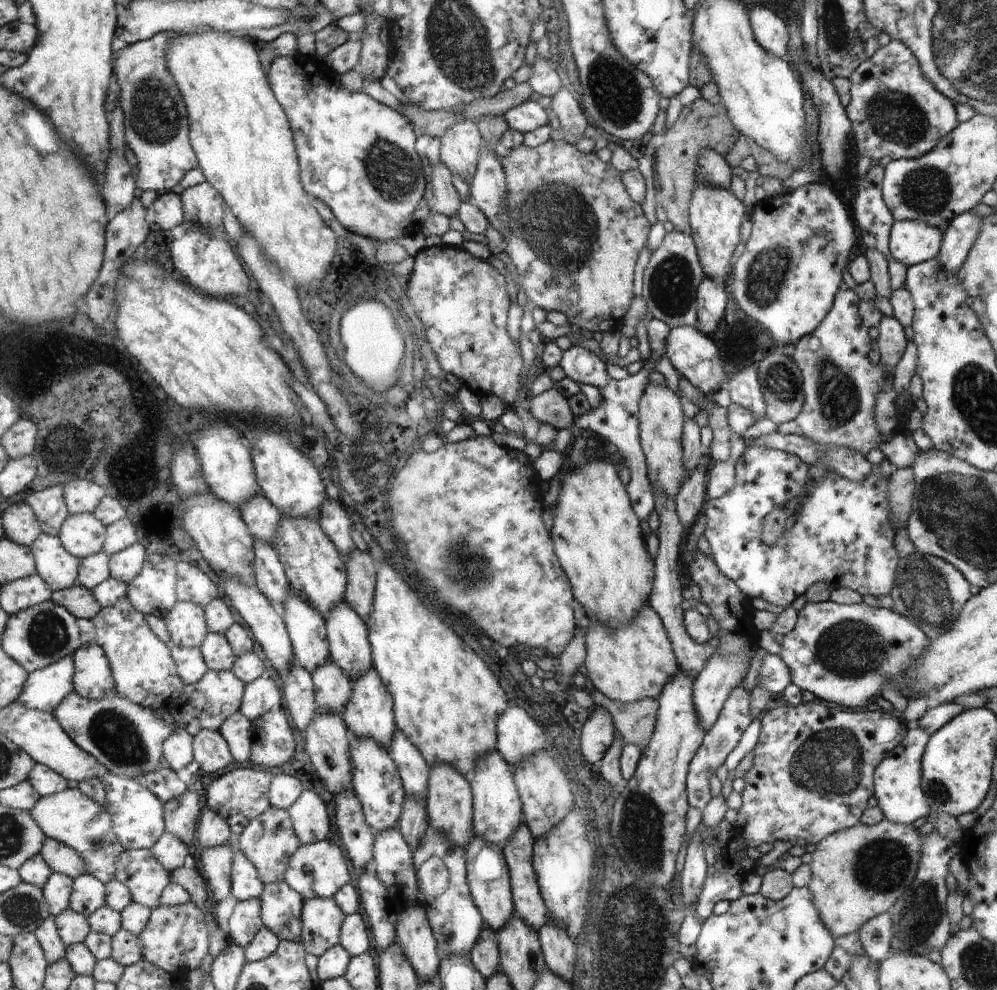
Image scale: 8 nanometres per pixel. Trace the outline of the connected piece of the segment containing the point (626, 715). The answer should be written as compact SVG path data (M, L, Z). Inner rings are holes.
M587 678L584 690L591 694L595 705L601 705L614 718L615 730L625 745L638 744L644 749L650 742L656 724L659 702L657 698L647 698L624 704L606 698L598 692Z

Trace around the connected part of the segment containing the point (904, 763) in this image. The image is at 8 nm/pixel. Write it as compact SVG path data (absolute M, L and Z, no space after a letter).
M912 725L908 729L908 734L906 738L903 740L902 743L900 743L900 748L896 748L896 752L892 752L892 756L888 756L888 760L884 760L884 764L880 764L880 772L876 772L876 798L878 804L877 807L882 810L882 814L884 814L884 819L892 821L893 823L902 823L902 824L909 824L911 825L912 822L916 822L918 818L924 818L926 816L927 818L931 819L931 805L928 804L926 793L923 791L922 787L922 780L923 780L923 755L926 754L927 750L927 744L930 742L931 736L928 736L928 732L924 730L923 728L920 728L916 725Z

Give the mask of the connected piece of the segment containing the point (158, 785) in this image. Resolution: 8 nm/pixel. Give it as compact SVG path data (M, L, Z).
M168 765L149 774L146 783L150 787L150 790L152 790L160 800L164 801L164 804L168 804L168 802L184 796L184 794L191 789L191 786L186 784L186 782L178 776L176 771Z

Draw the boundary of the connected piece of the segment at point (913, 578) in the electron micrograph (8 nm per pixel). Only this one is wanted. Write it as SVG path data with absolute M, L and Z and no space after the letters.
M915 550L906 558L899 558L898 581L890 594L896 612L900 616L908 617L908 620L915 621L930 640L936 640L960 618L964 604L968 603L972 596L970 586L967 577L955 565L940 557L924 556Z

